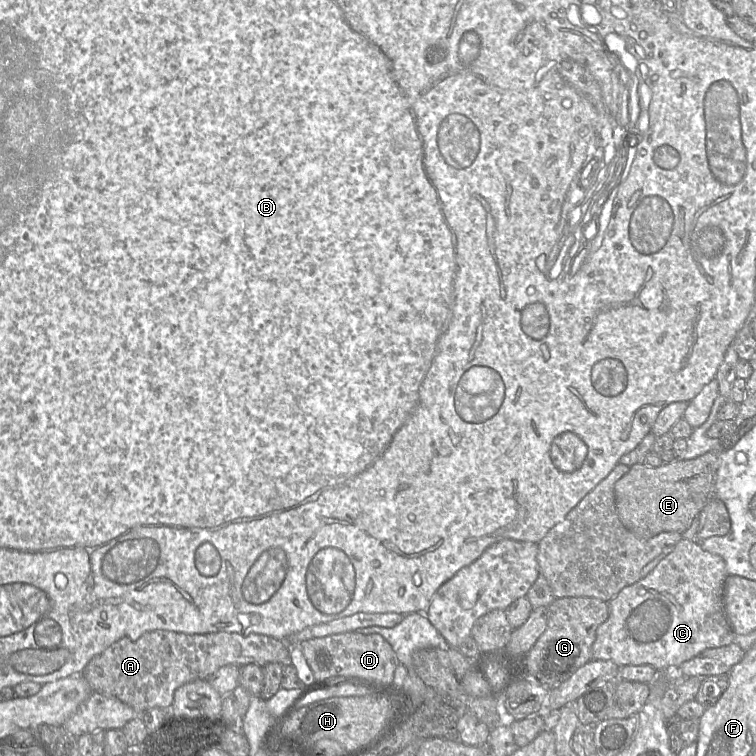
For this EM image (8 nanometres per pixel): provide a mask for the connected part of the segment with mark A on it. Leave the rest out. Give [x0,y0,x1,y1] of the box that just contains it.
[82,630,290,713]

